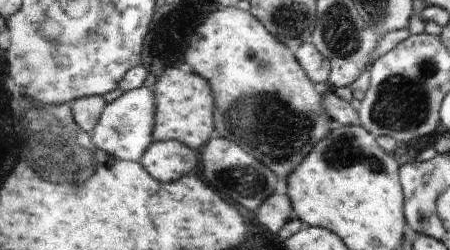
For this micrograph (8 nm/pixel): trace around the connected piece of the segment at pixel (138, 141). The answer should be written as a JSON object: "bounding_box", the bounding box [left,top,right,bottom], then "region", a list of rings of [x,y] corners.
{"bounding_box":[92,86,158,162],"region":[[[143,86],[125,92],[119,99],[107,105],[92,140],[98,148],[119,159],[141,162],[149,147],[155,142],[157,113],[158,99],[155,91]]]}

